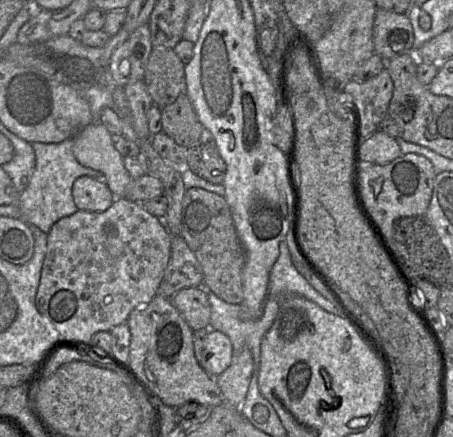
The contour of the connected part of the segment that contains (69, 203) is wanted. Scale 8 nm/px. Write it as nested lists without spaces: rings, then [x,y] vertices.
[[[74,137],[60,143],[31,144],[36,155],[36,167],[30,183],[20,194],[17,205],[21,211],[21,219],[48,234],[58,220],[78,210],[72,196],[74,181],[81,176],[104,180],[104,175],[100,171],[82,166],[77,161],[73,154]]]

